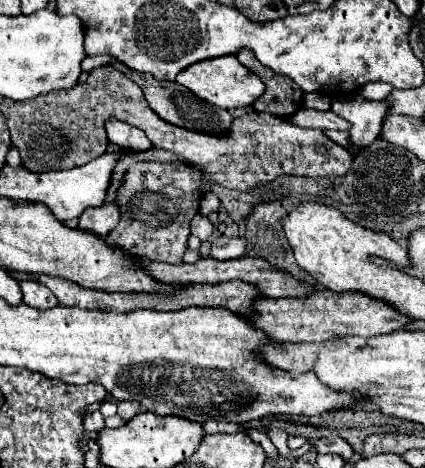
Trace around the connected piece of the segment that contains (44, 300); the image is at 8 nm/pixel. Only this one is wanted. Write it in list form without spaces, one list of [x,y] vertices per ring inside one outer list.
[[[31,280],[21,284],[21,292],[23,292],[23,302],[31,308],[45,310],[45,308],[55,308],[57,306],[55,296],[51,296],[51,292],[47,292],[45,286],[39,286]]]

